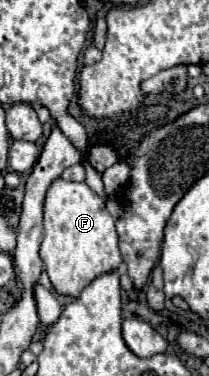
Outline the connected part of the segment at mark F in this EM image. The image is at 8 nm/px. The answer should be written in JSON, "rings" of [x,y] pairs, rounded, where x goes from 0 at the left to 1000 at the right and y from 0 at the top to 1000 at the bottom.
{"rings":[[[263,476],[215,524],[215,630],[196,689],[273,785],[368,795],[378,779],[474,731],[560,721],[589,699],[560,657],[550,588],[502,535],[416,487]]]}

